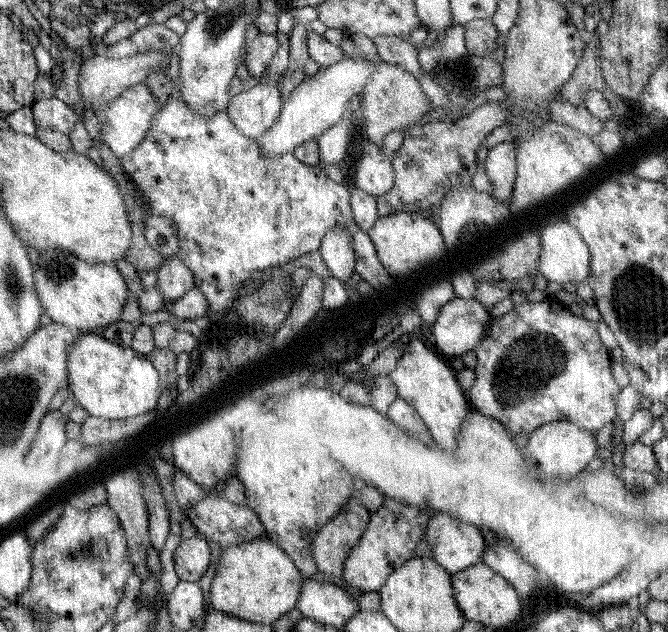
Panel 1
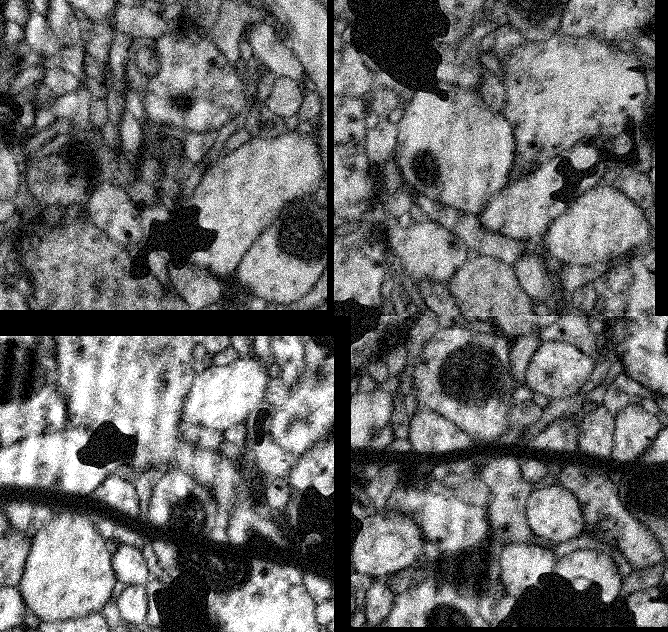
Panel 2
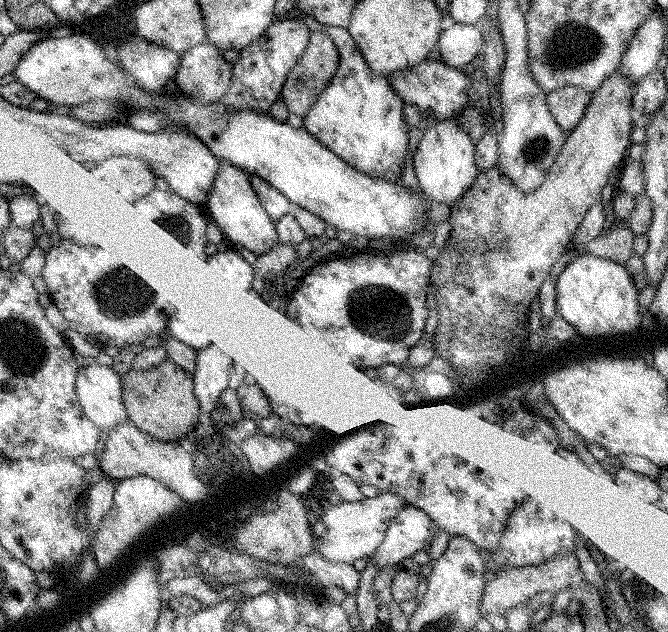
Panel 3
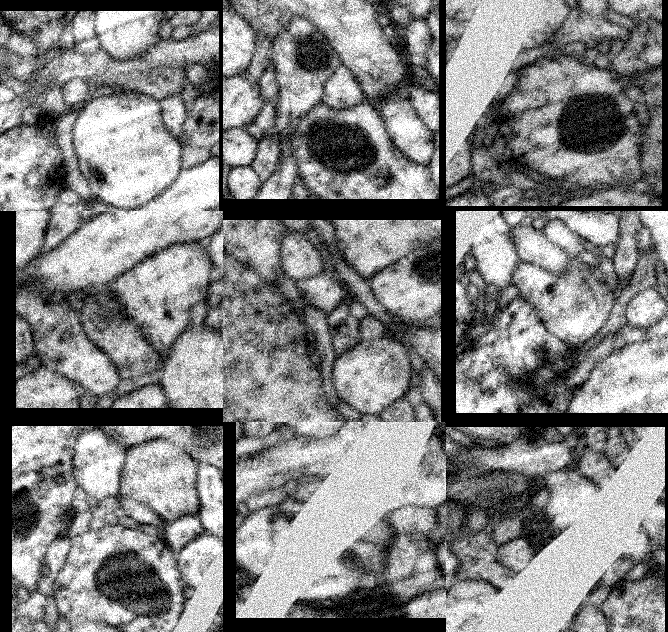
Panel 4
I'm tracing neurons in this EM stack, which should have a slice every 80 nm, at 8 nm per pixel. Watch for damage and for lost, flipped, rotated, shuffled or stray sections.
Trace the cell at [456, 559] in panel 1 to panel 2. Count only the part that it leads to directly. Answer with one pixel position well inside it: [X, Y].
[555, 513]

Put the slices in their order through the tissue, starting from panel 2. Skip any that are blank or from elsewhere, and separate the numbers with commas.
2, 4, 3, 1

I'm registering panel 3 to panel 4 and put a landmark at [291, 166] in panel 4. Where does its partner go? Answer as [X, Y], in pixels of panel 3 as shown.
[518, 25]

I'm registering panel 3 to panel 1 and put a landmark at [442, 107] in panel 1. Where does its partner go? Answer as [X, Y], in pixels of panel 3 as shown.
[224, 529]

